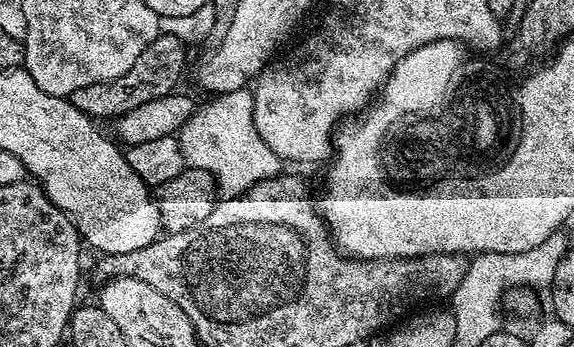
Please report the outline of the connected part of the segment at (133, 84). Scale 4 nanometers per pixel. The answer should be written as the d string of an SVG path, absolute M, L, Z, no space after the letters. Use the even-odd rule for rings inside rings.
M158 34L151 46L135 58L135 66L127 70L119 78L111 82L95 82L95 86L87 86L83 90L75 90L68 96L68 100L75 106L75 110L83 110L83 114L92 116L94 121L109 120L124 115L129 110L151 102L152 99L163 99L172 93L181 80L181 71L185 68L185 51L187 45L176 36Z

